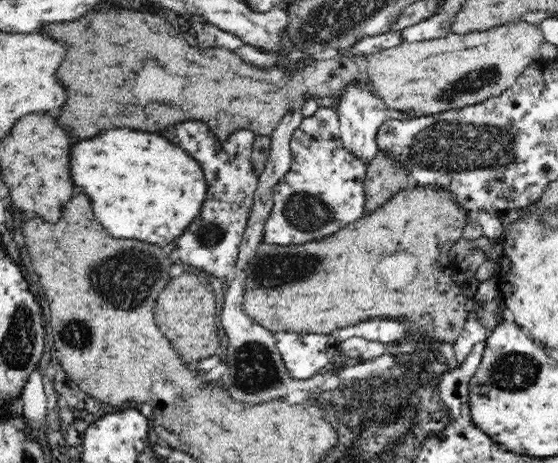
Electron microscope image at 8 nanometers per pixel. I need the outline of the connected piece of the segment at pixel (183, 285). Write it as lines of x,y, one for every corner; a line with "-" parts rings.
184,271
173,278
167,283
165,291
159,293
154,313
157,327
161,327
165,337
177,349
177,355
181,355
187,363
193,361
194,365
206,357
211,357
219,349
217,301
209,281
204,276

